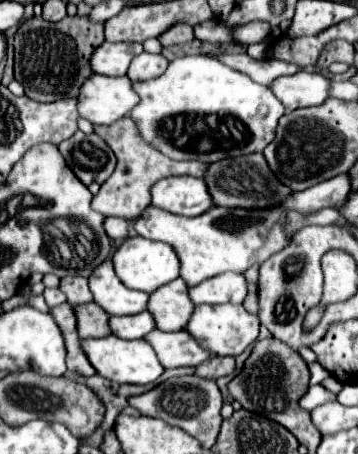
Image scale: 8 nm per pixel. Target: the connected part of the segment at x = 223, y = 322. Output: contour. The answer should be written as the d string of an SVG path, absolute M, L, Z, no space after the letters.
M196 305L192 311L192 321L188 321L188 331L196 343L204 347L204 351L212 351L214 355L240 355L248 345L258 339L260 321L256 315L248 313L242 305Z

